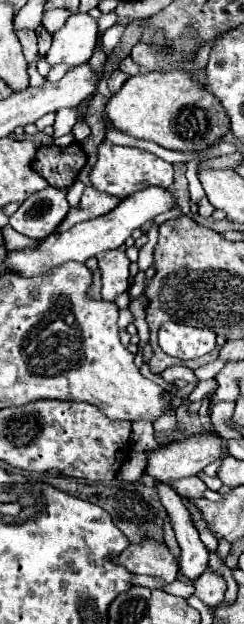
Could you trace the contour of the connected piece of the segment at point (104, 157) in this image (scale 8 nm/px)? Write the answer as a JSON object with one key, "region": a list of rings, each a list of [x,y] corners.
{"region":[[[104,139],[98,147],[98,161],[90,173],[92,185],[108,195],[116,197],[128,197],[130,193],[136,193],[136,183],[142,183],[144,187],[156,185],[156,187],[168,187],[172,183],[174,169],[164,159],[156,157],[154,153],[148,153],[138,147],[120,147],[108,139]]]}

